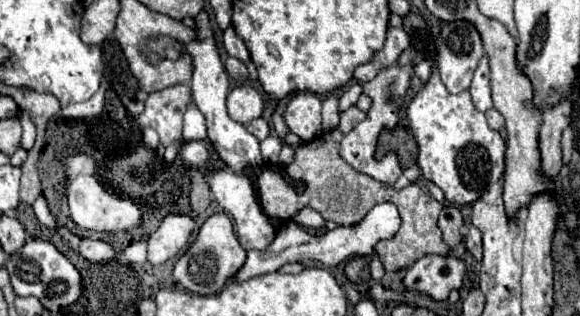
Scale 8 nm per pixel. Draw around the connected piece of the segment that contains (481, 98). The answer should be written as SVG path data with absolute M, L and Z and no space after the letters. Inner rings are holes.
M483 57L475 69L475 75L473 75L473 81L471 81L471 87L469 87L469 93L473 97L473 105L479 109L479 111L489 111L493 107L491 103L491 87L489 87L489 61L487 57Z

